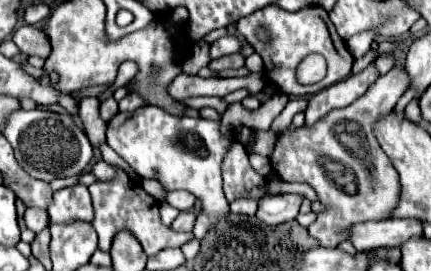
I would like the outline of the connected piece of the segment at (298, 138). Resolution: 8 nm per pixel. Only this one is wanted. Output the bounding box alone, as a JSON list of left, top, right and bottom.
[271,67,407,247]

